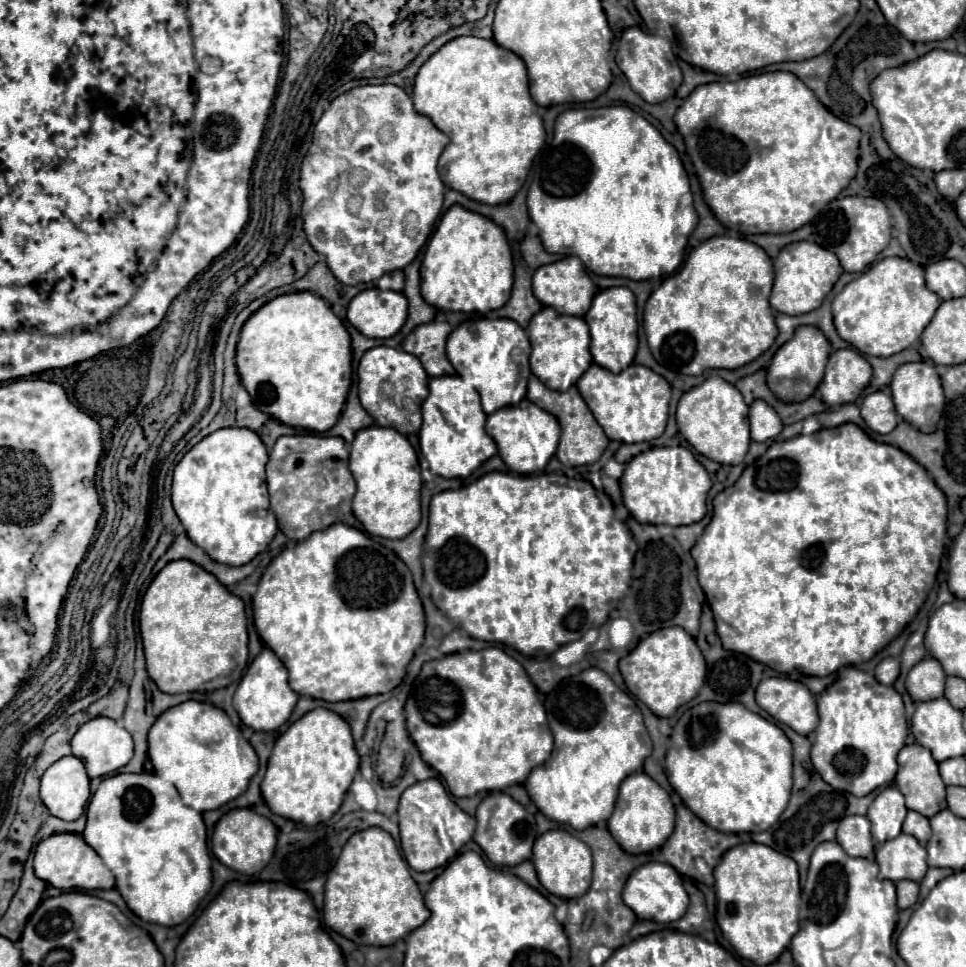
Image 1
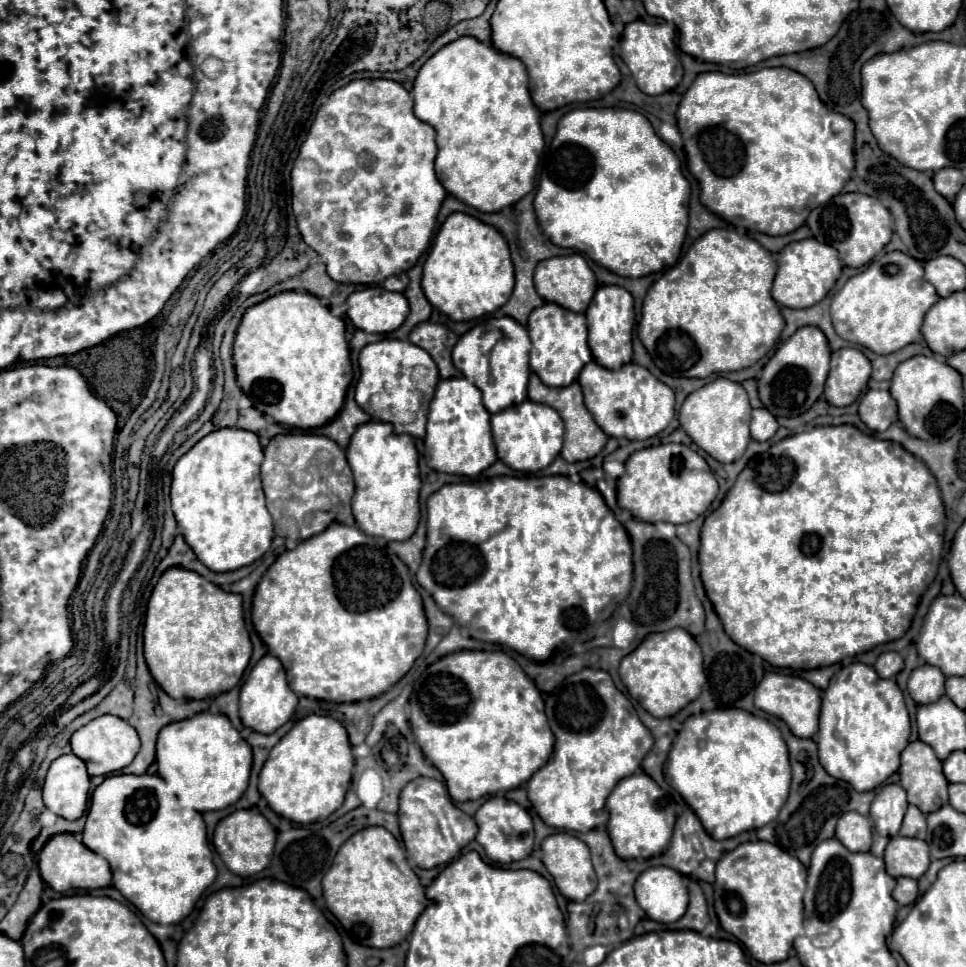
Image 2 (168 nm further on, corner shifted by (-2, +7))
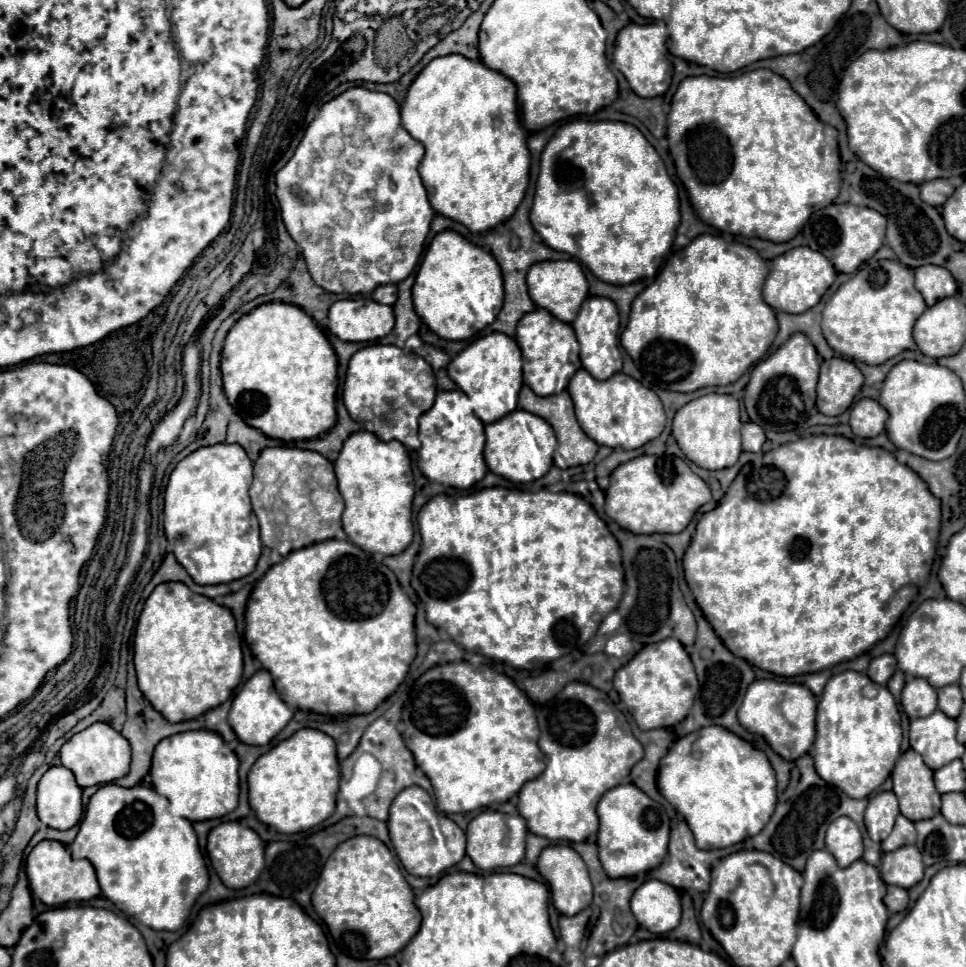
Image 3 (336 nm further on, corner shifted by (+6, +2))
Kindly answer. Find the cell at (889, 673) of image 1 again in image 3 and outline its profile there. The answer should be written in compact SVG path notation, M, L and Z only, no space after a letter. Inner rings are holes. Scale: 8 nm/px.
M880 655L880 657L876 657L876 659L870 661L870 667L868 667L866 675L874 683L886 685L888 679L894 675L894 671L896 671L896 659L894 659L894 655Z

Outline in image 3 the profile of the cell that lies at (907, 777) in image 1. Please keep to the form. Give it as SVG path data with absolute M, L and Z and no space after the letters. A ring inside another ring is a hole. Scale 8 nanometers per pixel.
M908 749L900 755L894 771L894 795L900 803L900 813L912 821L930 819L940 813L940 793L934 787L932 769L922 757Z

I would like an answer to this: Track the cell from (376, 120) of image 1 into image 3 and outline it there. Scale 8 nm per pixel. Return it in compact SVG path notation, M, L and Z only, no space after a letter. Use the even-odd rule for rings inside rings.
M352 87L352 89L344 91L342 95L334 97L332 101L322 105L318 117L308 125L308 129L306 129L302 141L298 143L292 159L276 173L276 197L278 197L280 207L282 207L284 225L290 233L290 237L302 249L308 271L320 287L324 287L330 293L370 295L376 287L388 285L388 283L400 283L414 271L414 267L420 259L420 253L424 249L424 241L426 241L428 231L430 231L430 221L434 217L434 211L428 203L428 193L424 191L424 185L422 185L422 179L418 173L418 163L420 163L422 155L424 155L424 145L420 141L416 141L412 135L408 135L408 131L402 127L400 107L390 95L380 93L380 91L370 91L366 87Z

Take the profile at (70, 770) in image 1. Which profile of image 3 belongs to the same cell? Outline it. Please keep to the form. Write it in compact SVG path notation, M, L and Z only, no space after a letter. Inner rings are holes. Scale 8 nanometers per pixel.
M62 765L50 767L38 781L38 817L52 829L70 829L82 817L82 789L74 773Z

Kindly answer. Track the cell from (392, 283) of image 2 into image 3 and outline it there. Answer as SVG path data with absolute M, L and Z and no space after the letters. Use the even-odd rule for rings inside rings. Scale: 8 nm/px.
M380 285L380 287L372 293L372 299L376 299L378 303L388 303L388 305L394 305L396 295L398 295L396 285Z

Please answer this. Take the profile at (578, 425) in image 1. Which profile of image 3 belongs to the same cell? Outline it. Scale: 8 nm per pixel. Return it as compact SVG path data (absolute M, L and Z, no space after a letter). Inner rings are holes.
M522 387L520 389L520 397L518 397L518 407L524 411L530 411L534 415L540 415L542 419L546 419L554 431L556 431L556 439L558 439L558 447L554 451L554 465L558 465L560 469L568 469L568 467L576 467L576 465L586 465L594 459L596 451L598 451L598 443L592 441L588 435L584 435L584 431L580 429L576 415L574 415L574 405L572 399L568 395L568 391L562 391L558 395L548 395L548 397L538 397L536 393L532 393L530 387Z

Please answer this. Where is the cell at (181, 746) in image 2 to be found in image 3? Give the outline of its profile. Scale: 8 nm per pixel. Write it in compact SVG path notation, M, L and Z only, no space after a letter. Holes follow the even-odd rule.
M184 731L162 739L154 751L150 775L152 787L188 821L218 819L238 805L238 757L216 731Z

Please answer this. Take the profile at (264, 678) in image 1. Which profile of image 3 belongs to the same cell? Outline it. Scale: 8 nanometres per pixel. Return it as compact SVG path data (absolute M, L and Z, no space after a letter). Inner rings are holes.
M266 669L256 671L240 689L240 693L232 699L232 709L228 713L228 723L238 735L238 739L246 745L268 745L272 737L286 727L292 719L292 709L278 697L272 677Z

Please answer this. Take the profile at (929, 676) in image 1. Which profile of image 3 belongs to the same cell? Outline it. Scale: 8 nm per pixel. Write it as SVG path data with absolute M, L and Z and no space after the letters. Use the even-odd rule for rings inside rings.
M912 677L902 691L902 707L910 719L930 715L936 711L936 689L924 677Z

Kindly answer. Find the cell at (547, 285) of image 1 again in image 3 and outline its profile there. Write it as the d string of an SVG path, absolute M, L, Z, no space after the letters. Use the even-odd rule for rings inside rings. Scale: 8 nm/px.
M574 259L566 261L540 261L534 263L526 275L528 293L538 307L544 307L564 323L572 323L580 311L582 301L588 297L588 281Z

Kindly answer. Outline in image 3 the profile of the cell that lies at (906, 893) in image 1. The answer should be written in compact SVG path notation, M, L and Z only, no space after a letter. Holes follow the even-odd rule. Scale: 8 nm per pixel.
M888 885L888 895L884 897L884 903L890 909L890 913L904 911L908 907L908 891L896 885Z

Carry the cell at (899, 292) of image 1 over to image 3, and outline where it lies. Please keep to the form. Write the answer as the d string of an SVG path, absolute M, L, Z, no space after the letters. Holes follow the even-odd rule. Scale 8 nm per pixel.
M872 259L828 299L822 311L822 331L836 353L868 365L880 365L904 349L914 349L912 327L924 309L924 297L914 287L914 269L900 261Z

